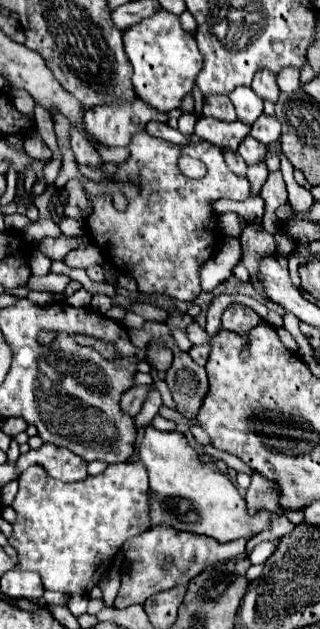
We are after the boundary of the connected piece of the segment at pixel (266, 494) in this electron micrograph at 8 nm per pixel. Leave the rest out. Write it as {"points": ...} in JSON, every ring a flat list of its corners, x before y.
{"points":[[253,473,251,487,247,489,247,495,245,495,247,513,249,515,257,515,259,511,275,513,279,509,279,495,281,495,281,489,277,483,269,481,259,473]]}

